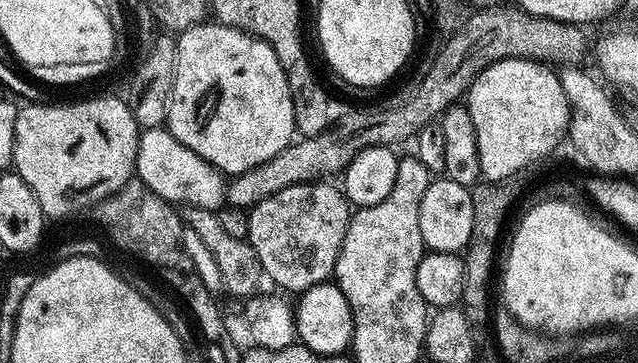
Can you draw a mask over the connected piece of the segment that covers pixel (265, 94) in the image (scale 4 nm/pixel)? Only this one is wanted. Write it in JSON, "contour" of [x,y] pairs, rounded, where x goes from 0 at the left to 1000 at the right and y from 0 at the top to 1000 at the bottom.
{"contour":[[[318,58],[304,66],[301,77],[292,77],[274,99],[276,196],[270,207],[270,275],[263,284],[260,355],[279,388],[285,388],[285,399],[292,399],[292,410],[304,410],[304,421],[310,421],[310,433],[323,441],[331,460],[339,463],[353,485],[362,488],[386,477],[386,466],[398,466],[404,455],[423,444],[423,433],[442,421],[442,410],[448,410],[453,394],[459,391],[461,375],[466,369],[461,339],[461,278],[456,275],[456,245],[455,234],[450,231],[448,201],[444,198],[429,135],[417,113],[390,96],[384,85],[376,85],[370,74],[361,74],[356,61],[329,61]]]}

